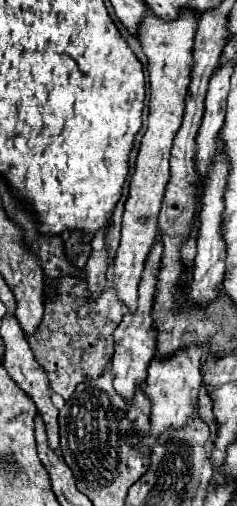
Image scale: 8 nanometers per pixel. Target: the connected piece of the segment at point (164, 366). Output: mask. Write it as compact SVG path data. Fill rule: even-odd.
M187 348L181 350L181 354L173 354L173 358L153 358L153 362L149 364L149 376L147 376L147 384L145 384L145 394L151 400L151 434L153 438L159 438L165 430L173 428L179 430L181 426L185 426L185 422L189 422L189 418L193 416L195 408L197 408L197 394L201 388L201 360L203 360L203 350L197 348Z

